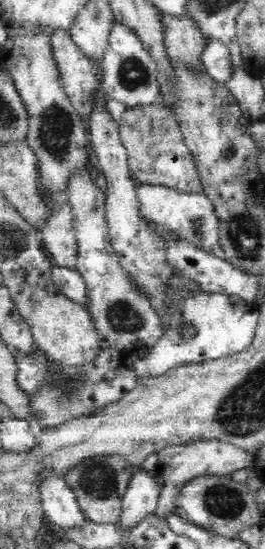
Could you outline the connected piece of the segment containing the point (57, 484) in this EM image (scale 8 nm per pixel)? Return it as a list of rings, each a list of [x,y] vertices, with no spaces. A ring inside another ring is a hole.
[[[44,470],[44,479],[40,484],[44,516],[49,522],[59,525],[64,530],[69,527],[81,527],[88,520],[79,508],[73,490],[65,479],[51,470]]]

